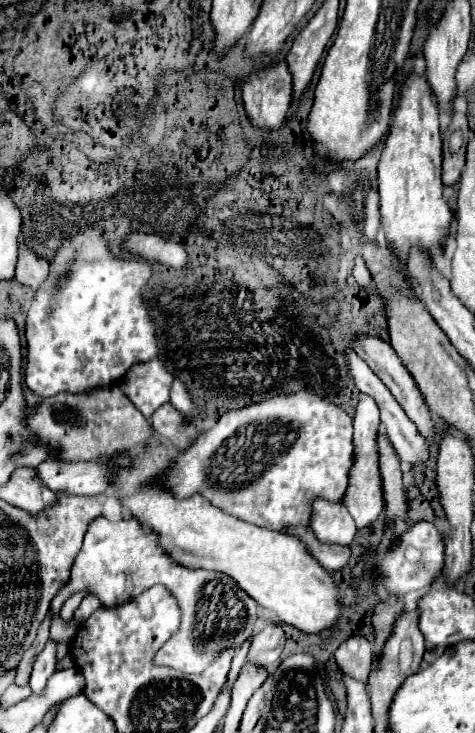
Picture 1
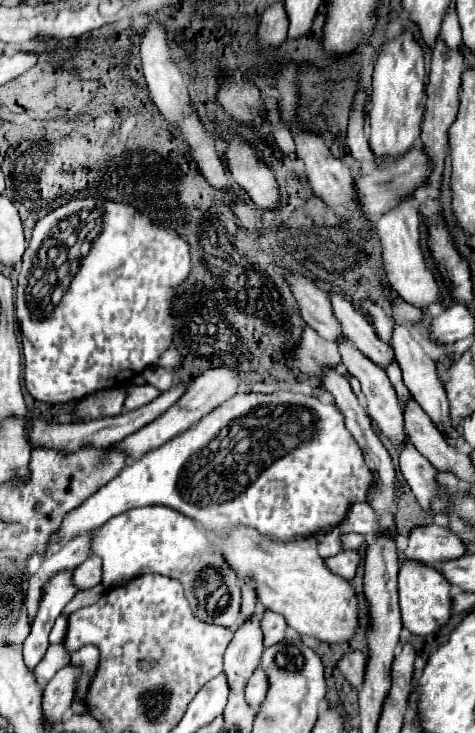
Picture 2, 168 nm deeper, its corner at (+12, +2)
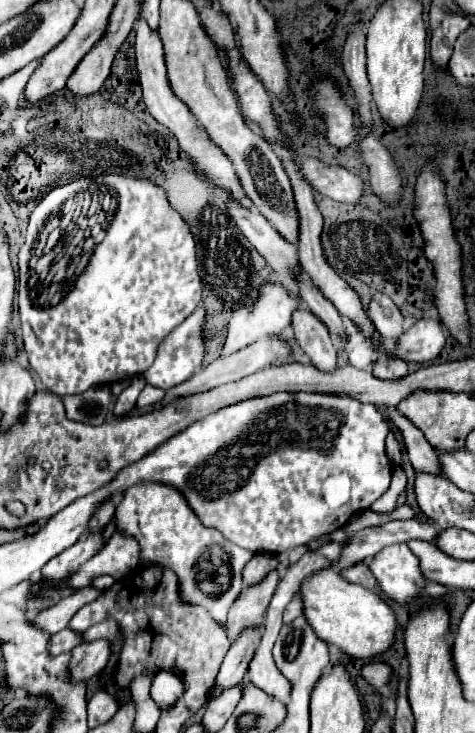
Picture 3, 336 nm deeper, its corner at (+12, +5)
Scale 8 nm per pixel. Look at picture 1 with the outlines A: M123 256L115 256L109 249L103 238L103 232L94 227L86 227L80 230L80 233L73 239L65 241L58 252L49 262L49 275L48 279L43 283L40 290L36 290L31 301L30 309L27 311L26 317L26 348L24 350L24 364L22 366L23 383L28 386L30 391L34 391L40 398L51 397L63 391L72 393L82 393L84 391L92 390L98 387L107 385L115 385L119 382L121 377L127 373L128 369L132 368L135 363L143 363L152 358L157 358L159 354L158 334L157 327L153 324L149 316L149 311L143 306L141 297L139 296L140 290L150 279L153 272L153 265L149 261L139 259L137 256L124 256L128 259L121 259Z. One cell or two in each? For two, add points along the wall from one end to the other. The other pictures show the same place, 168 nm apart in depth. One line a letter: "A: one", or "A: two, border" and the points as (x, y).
A: one

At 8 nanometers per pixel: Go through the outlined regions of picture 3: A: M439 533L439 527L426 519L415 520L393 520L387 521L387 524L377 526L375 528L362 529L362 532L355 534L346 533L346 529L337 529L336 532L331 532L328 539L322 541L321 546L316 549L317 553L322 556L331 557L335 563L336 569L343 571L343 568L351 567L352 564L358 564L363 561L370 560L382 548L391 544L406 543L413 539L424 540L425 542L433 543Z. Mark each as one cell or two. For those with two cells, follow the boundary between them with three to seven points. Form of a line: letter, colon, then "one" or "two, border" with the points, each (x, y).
A: two, border (326, 539), (337, 542), (341, 546), (340, 554), (335, 562)

